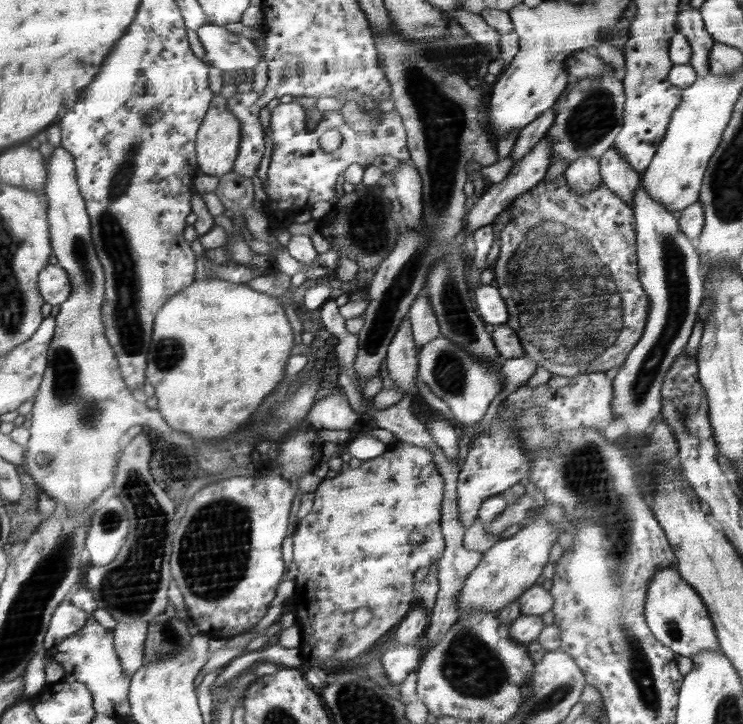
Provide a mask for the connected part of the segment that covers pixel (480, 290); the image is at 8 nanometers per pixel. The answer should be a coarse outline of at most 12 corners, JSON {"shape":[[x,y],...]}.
{"shape":[[481,282],[474,290],[478,313],[486,324],[507,322],[496,287]]}

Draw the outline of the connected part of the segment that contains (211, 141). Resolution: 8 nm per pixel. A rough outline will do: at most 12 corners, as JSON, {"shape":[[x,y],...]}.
{"shape":[[218,96],[198,135],[198,166],[220,179],[234,170],[241,121]]}

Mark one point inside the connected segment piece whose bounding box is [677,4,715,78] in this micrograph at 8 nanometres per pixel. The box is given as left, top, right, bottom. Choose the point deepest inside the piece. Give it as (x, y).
(690, 20)

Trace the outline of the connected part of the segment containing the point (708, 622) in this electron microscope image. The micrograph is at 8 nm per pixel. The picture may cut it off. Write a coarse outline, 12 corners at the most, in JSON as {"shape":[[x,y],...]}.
{"shape":[[658,569],[649,629],[676,654],[720,651],[704,600]]}

